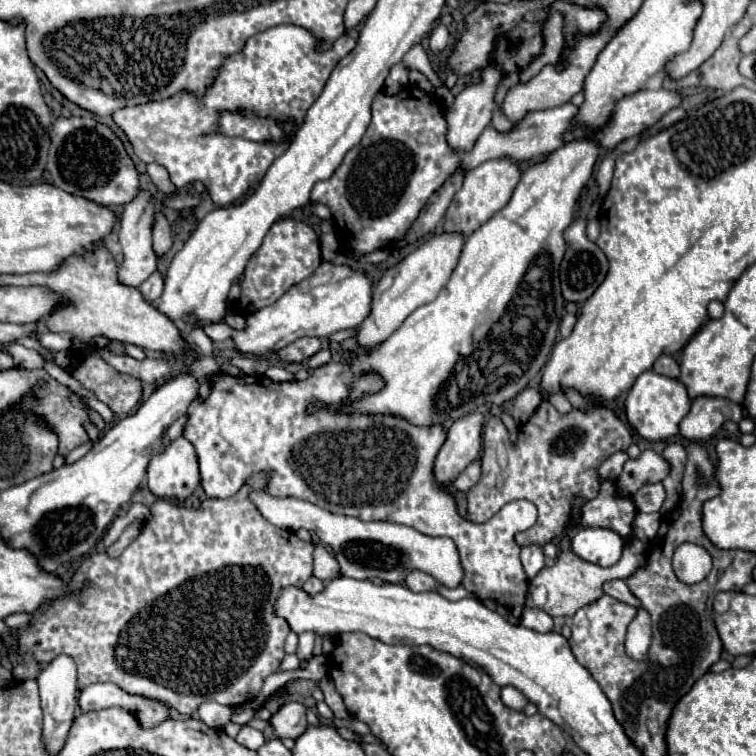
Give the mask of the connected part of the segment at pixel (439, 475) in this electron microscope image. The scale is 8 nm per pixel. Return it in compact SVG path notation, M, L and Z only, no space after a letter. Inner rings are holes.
M468 413L452 423L434 461L434 479L440 485L452 487L456 475L478 459L482 451L484 419L482 413Z

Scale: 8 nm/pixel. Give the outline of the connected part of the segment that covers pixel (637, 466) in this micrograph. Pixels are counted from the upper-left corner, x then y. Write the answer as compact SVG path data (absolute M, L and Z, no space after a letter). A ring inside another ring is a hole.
M646 449L640 459L628 459L624 463L624 471L616 481L620 495L634 495L642 485L664 481L670 473L668 461L652 449Z

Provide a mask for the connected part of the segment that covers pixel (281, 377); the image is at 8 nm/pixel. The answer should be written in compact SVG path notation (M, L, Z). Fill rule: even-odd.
M268 367L266 371L264 371L264 375L268 377L268 379L272 379L272 381L292 381L294 379L294 375L290 373L290 371L286 371L286 369L282 369L282 367Z

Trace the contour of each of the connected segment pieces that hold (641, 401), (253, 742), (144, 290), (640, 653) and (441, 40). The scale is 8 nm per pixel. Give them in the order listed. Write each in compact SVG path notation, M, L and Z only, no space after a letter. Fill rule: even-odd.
M644 371L634 381L634 387L630 389L630 393L624 401L624 411L626 411L628 423L644 439L662 441L662 439L678 435L678 423L690 411L690 399L688 399L686 387L678 379L670 379L670 377L658 375L654 371Z
M244 725L242 729L240 729L240 733L236 735L236 741L240 743L240 745L244 745L244 747L248 747L248 749L258 749L258 747L262 747L264 745L264 735L262 735L262 731L258 731L258 729L252 729L252 727L248 727L248 725Z
M154 271L142 285L140 285L140 293L146 301L150 303L156 303L162 295L162 289L164 289L164 281L162 281L162 275L158 271Z
M636 613L626 633L626 653L634 661L642 661L648 657L648 647L652 643L652 623L648 613Z
M438 23L438 25L432 29L432 33L430 33L430 49L432 49L432 51L442 51L442 49L446 49L448 37L450 37L450 35L448 35L446 25Z

